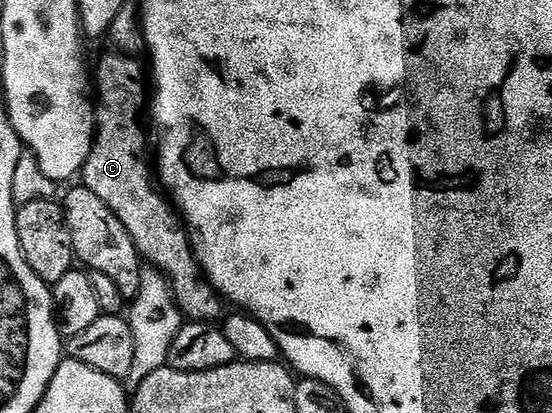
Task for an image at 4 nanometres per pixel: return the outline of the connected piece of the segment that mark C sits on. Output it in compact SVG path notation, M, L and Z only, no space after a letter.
M110 52L111 54L107 54L103 59L99 62L99 67L94 67L93 70L93 90L97 95L95 98L95 143L93 144L93 148L89 152L89 160L83 166L83 173L81 175L82 185L87 186L93 192L97 192L97 196L101 196L101 200L105 200L105 204L109 204L109 208L115 213L117 218L121 220L123 224L125 224L125 228L129 232L129 236L135 242L135 247L138 248L140 255L144 259L147 258L152 267L158 268L162 270L164 276L166 276L168 282L171 283L171 287L173 288L173 292L175 293L175 299L177 300L177 304L179 305L179 311L183 314L184 319L190 320L192 322L209 322L212 324L218 323L220 319L224 317L225 309L223 310L223 306L225 307L225 302L222 297L214 290L211 286L211 283L207 281L203 269L199 266L199 260L195 257L195 251L193 249L192 239L189 237L189 231L179 213L178 210L175 209L174 205L169 201L168 195L164 193L162 189L157 185L157 174L153 169L153 162L147 159L147 134L143 131L143 105L148 105L149 102L149 78L145 73L145 66L142 61L138 57L131 57L129 55L125 55L118 52Z

